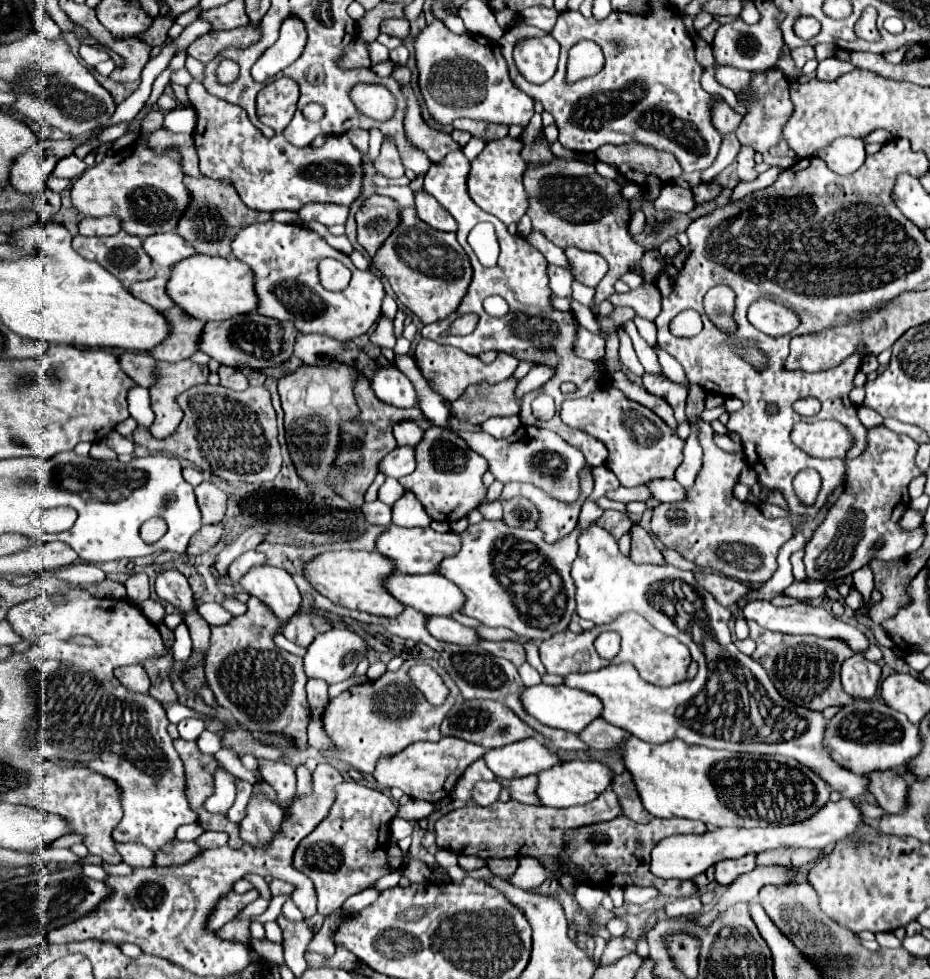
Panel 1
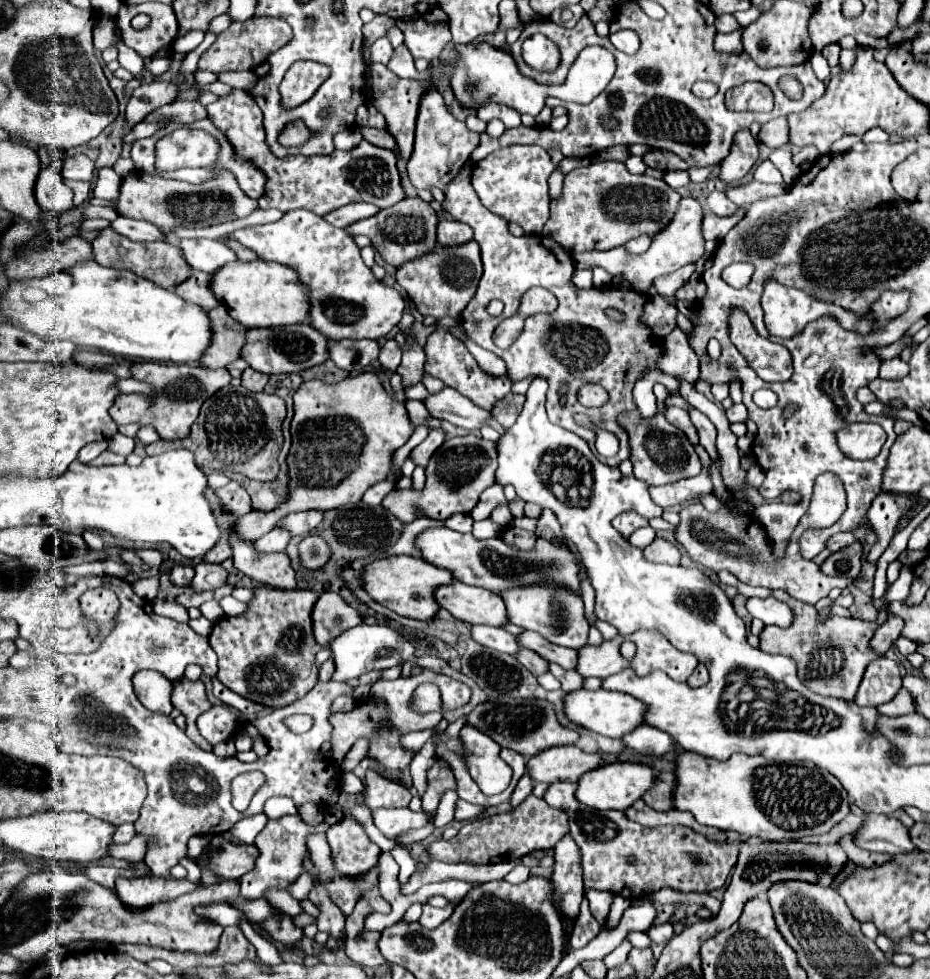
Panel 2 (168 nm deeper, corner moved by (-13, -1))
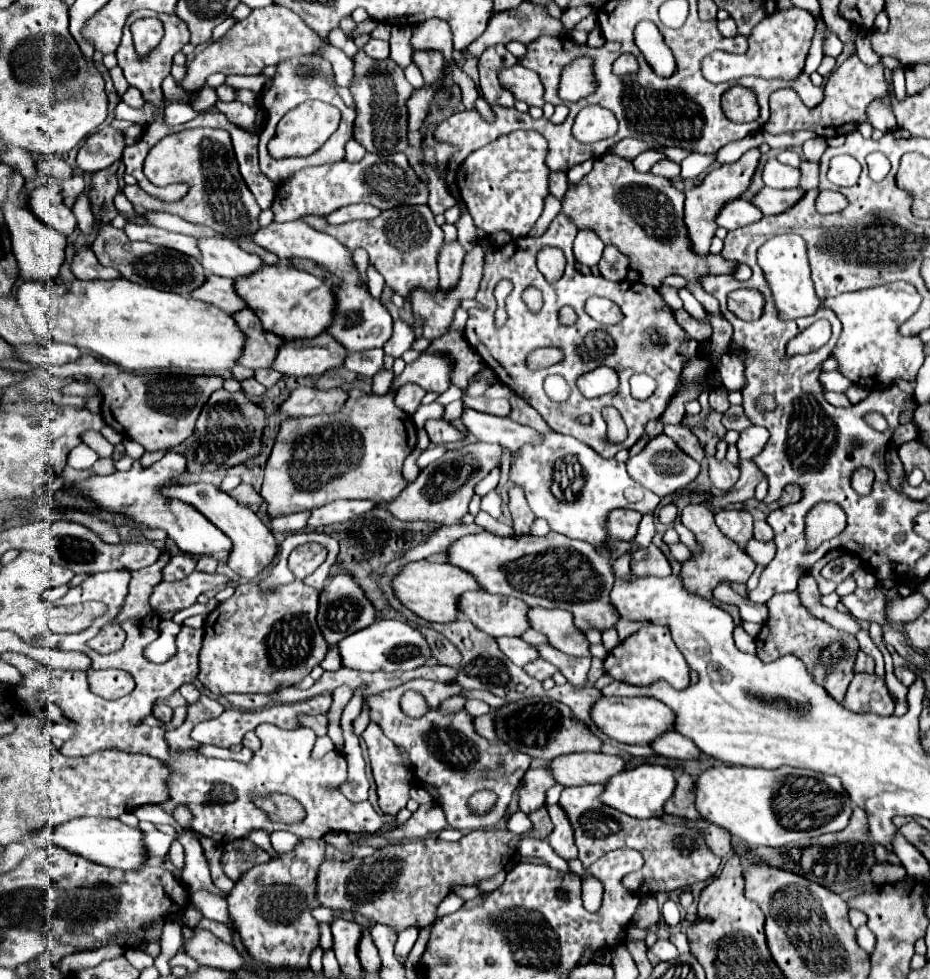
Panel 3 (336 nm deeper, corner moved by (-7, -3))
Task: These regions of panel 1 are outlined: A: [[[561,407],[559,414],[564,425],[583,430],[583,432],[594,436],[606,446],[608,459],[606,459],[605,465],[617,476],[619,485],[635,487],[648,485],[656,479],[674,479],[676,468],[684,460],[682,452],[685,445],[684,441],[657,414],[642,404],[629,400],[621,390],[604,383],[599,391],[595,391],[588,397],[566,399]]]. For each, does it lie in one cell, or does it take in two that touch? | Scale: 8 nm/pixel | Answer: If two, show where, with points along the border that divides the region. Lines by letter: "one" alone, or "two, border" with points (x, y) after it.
A: one

